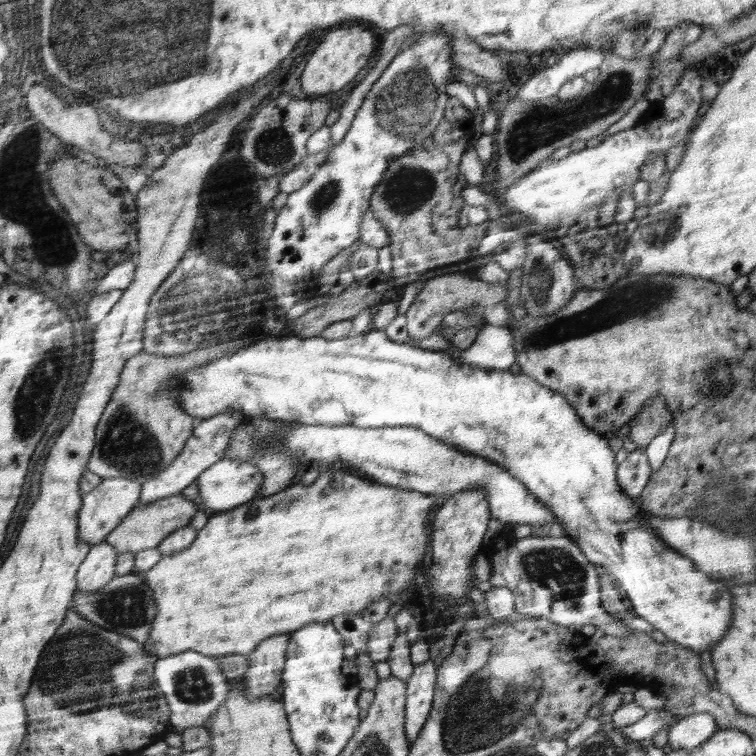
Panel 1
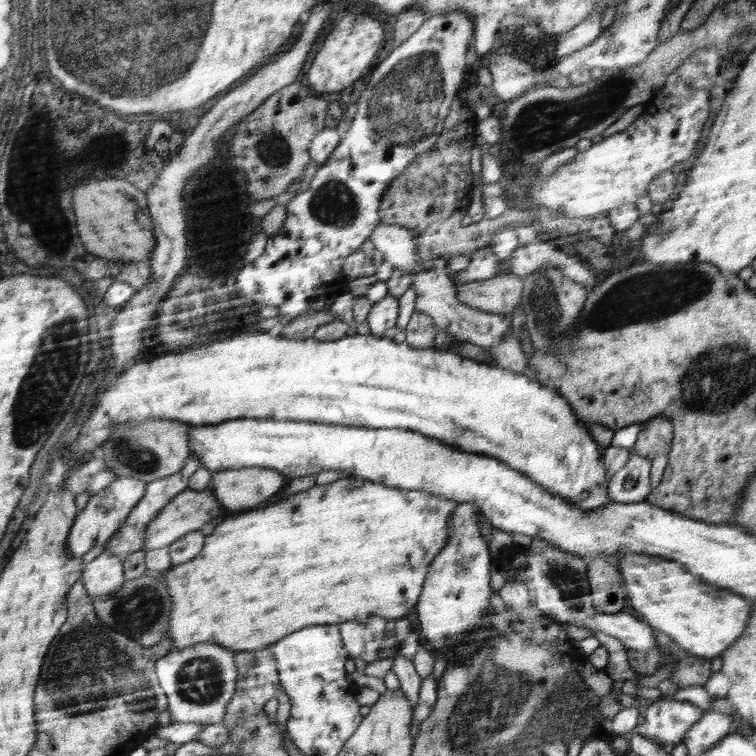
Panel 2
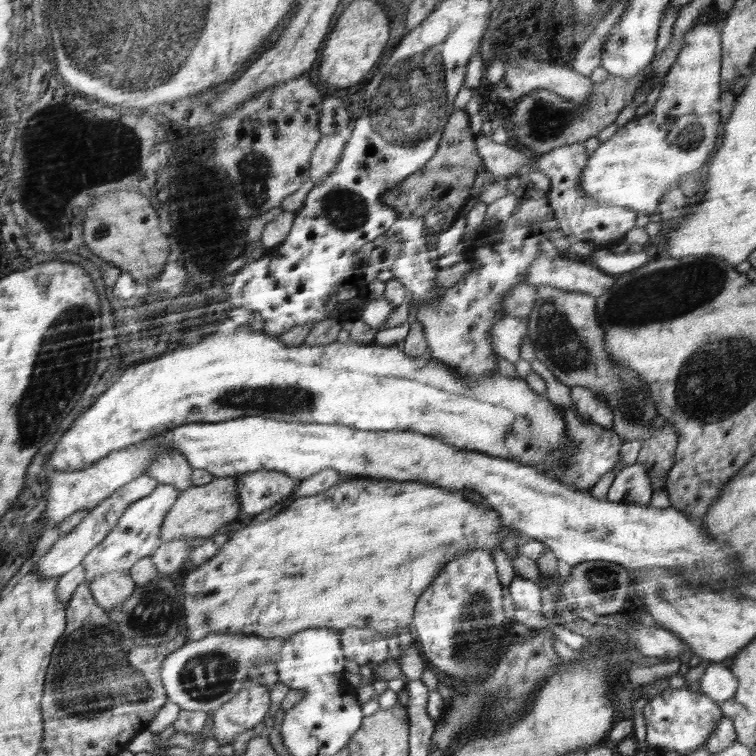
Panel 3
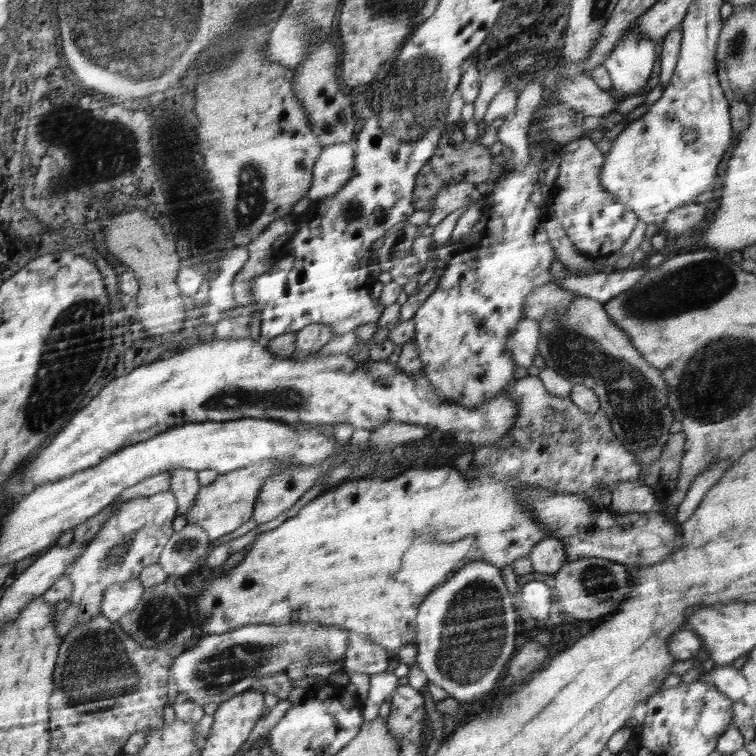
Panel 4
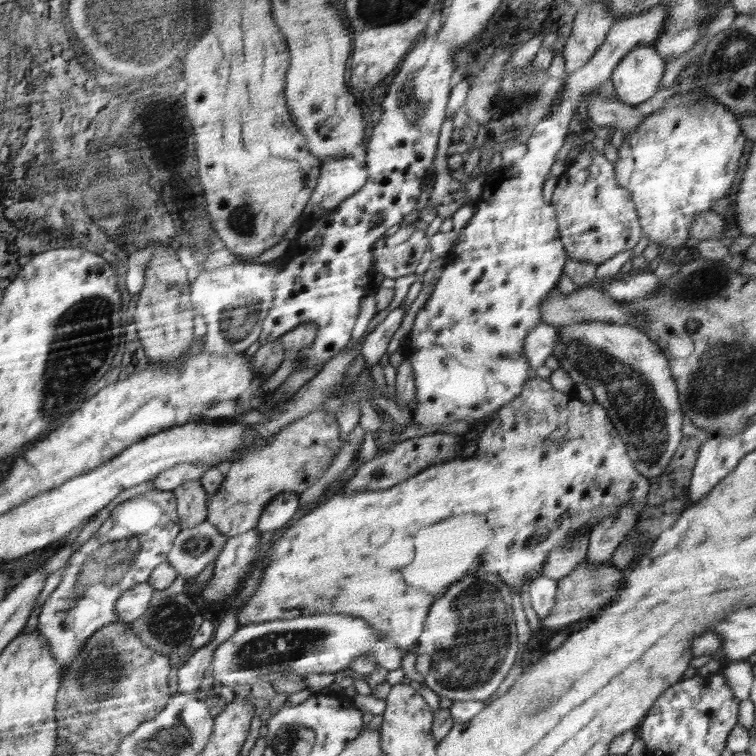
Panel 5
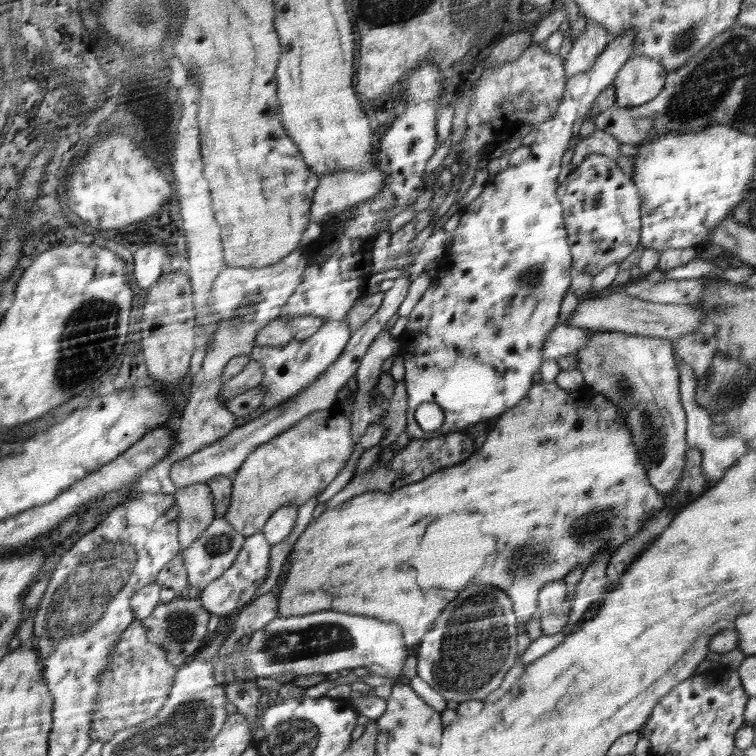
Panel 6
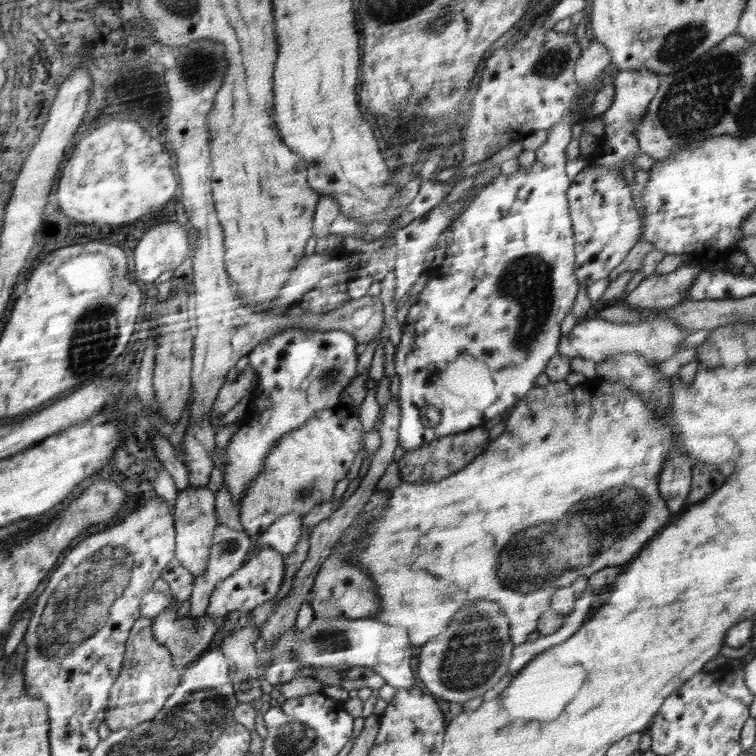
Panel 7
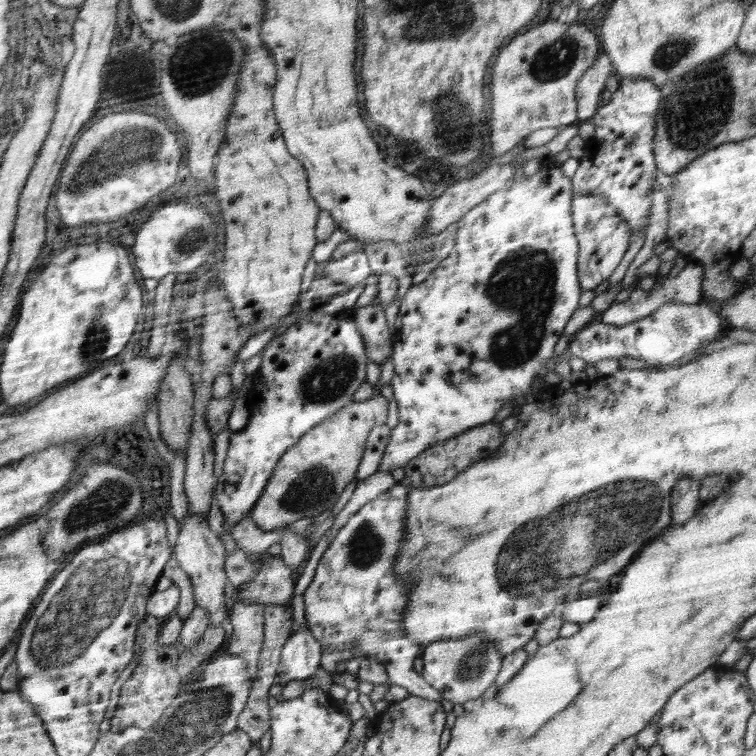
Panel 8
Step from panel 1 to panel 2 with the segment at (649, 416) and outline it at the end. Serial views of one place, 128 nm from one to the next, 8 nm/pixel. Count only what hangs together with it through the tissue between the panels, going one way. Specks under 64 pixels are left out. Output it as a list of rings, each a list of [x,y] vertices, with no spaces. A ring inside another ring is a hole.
[[[662,416],[649,418],[648,425],[645,427],[640,424],[640,434],[632,453],[638,456],[644,456],[651,461],[658,454],[668,454],[672,446],[673,425]]]

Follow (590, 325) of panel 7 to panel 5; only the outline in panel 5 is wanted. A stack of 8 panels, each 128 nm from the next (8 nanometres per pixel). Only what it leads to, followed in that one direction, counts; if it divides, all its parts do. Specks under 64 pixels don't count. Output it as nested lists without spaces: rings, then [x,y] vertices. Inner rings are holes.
[[[540,322],[526,338],[526,356],[532,369],[540,369],[554,352],[554,346],[558,344],[558,327]]]

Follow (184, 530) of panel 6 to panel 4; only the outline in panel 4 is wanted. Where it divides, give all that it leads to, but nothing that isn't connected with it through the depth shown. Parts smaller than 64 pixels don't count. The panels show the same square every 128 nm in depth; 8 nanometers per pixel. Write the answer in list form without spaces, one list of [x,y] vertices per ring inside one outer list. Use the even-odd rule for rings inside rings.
[[[175,468],[168,470],[170,473],[169,490],[178,500],[180,516],[190,512],[190,509],[199,497],[199,490],[202,488],[199,483],[197,471],[188,468]]]

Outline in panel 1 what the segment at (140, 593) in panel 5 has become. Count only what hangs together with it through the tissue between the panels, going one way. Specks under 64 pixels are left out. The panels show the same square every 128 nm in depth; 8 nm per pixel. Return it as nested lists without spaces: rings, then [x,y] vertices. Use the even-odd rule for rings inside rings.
[[[105,540],[91,546],[86,560],[78,570],[78,589],[82,592],[98,591],[116,576],[119,552]]]

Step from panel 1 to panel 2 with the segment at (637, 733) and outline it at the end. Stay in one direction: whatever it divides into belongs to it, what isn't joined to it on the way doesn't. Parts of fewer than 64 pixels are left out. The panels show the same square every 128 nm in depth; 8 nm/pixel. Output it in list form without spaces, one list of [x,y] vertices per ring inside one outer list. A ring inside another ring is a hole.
[[[670,696],[657,701],[642,701],[636,708],[643,711],[636,731],[656,743],[673,746],[686,740],[688,729],[708,712],[693,702]]]

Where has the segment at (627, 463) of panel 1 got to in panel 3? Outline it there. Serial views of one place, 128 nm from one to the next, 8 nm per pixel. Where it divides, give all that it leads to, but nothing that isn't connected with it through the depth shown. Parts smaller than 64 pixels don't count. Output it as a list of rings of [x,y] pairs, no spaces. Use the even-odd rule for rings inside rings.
[[[636,462],[618,472],[610,484],[610,490],[605,497],[609,502],[626,505],[650,505],[654,488],[648,478],[648,470]]]

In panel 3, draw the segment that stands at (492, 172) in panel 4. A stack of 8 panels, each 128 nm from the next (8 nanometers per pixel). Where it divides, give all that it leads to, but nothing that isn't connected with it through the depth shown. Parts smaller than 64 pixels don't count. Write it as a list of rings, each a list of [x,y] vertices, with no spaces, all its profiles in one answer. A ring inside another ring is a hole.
[[[456,109],[446,124],[446,130],[443,130],[438,150],[432,155],[431,161],[388,192],[383,201],[399,211],[399,217],[425,217],[424,228],[431,230],[437,244],[439,233],[446,232],[452,226],[467,204],[477,172],[483,166],[483,159],[474,146],[468,114],[464,109]]]

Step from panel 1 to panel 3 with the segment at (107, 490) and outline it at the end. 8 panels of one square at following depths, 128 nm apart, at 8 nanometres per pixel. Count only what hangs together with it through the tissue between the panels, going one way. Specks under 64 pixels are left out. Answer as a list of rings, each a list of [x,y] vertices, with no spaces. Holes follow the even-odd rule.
[[[148,474],[140,475],[136,477],[134,481],[128,482],[122,489],[116,490],[110,497],[102,502],[96,509],[87,512],[86,517],[80,520],[80,524],[74,527],[68,534],[60,536],[56,543],[44,554],[38,562],[35,564],[36,570],[44,576],[44,578],[60,578],[63,574],[66,574],[69,570],[72,570],[78,564],[81,564],[82,559],[86,557],[86,554],[94,548],[94,546],[100,544],[100,541],[106,537],[108,532],[114,528],[114,525],[118,523],[120,516],[128,509],[129,504],[134,501],[143,499],[148,496],[158,486],[159,482],[156,477],[152,478]]]

